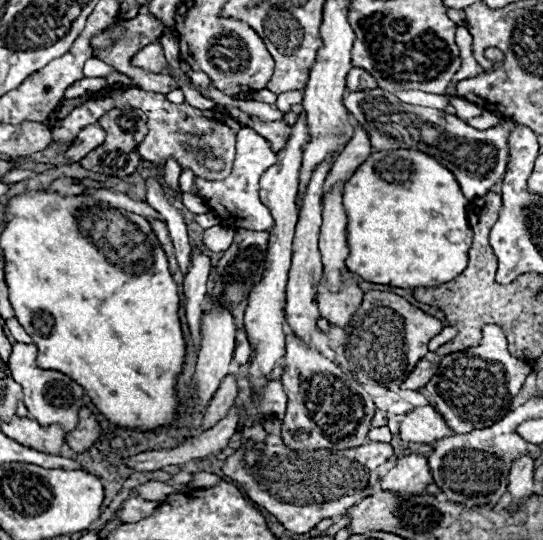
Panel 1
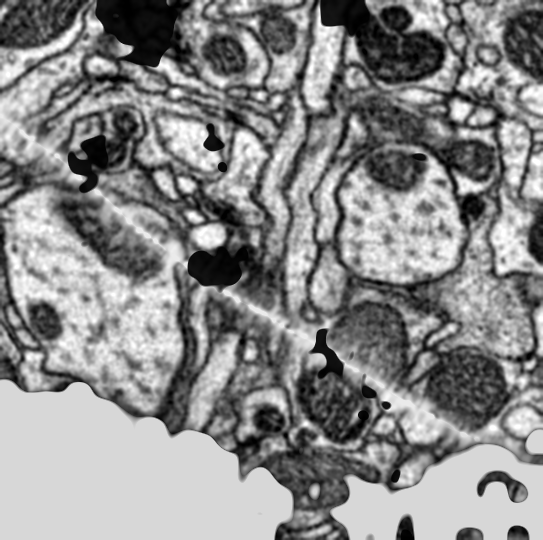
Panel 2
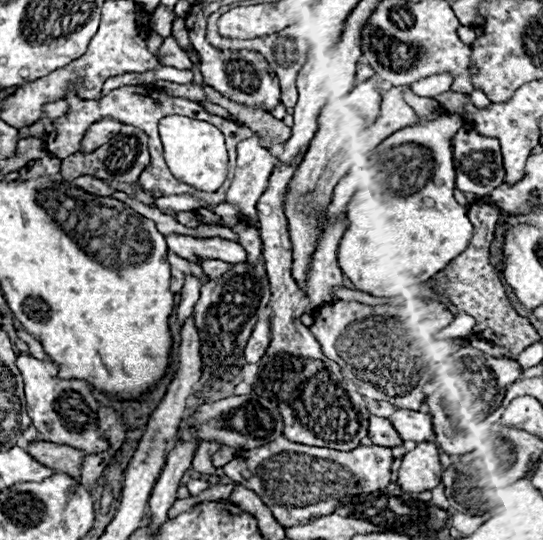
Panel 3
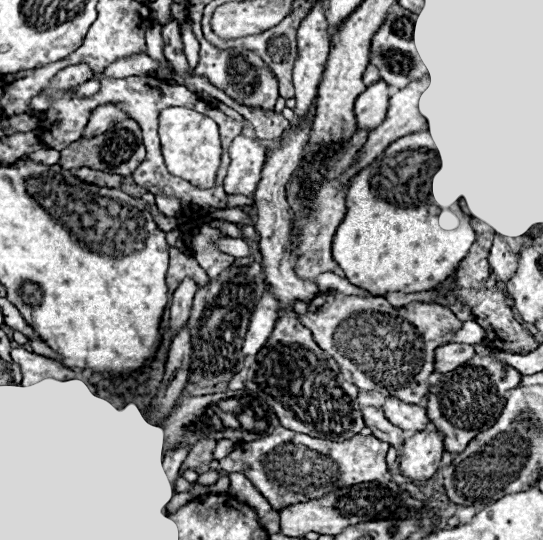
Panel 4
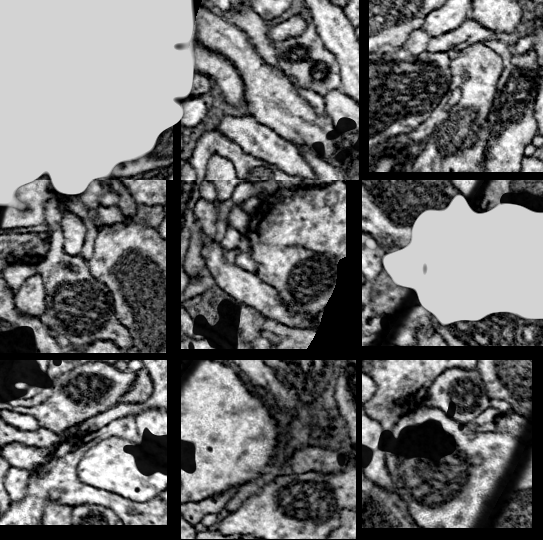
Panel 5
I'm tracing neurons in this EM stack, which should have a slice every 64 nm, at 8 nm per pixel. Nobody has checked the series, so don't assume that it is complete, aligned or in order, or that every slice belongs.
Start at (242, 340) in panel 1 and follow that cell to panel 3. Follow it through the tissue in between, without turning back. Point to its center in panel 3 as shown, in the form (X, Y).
(256, 349)

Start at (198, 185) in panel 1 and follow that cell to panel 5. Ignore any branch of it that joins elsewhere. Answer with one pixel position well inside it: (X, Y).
(160, 426)

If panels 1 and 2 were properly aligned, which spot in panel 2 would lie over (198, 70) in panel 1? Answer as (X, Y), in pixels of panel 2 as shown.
(193, 66)

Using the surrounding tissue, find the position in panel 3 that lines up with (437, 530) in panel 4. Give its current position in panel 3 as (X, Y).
(440, 538)

